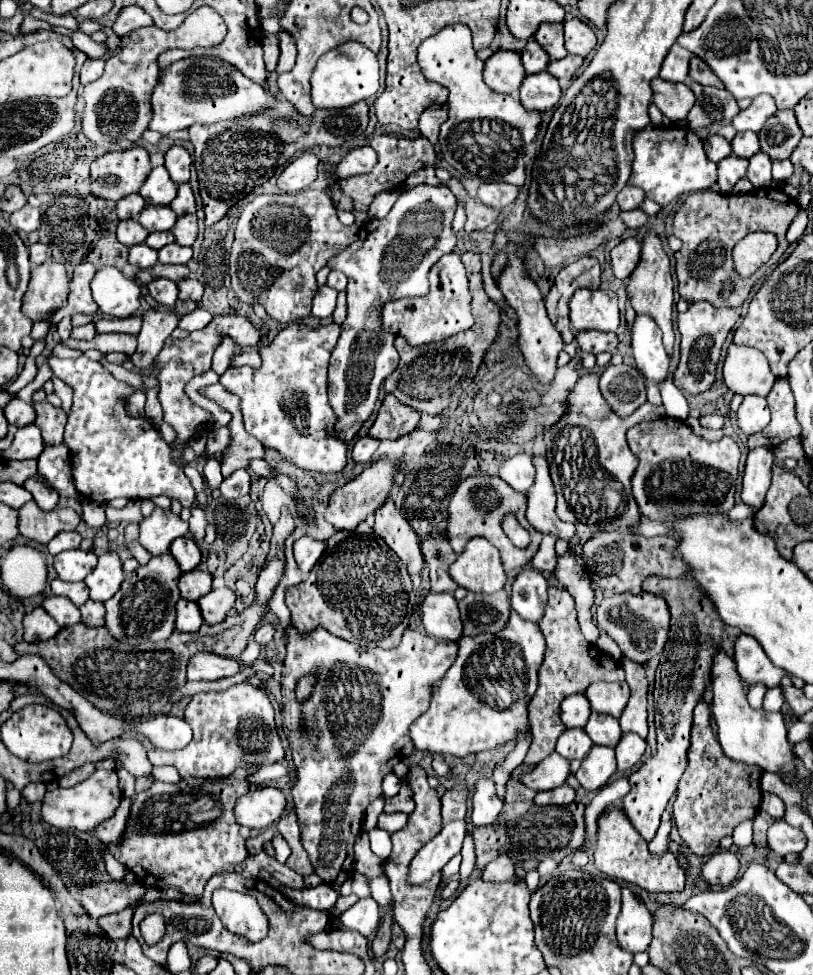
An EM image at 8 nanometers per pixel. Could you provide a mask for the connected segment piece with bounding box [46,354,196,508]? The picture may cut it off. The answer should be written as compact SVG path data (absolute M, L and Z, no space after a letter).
M54 354L46 356L46 364L54 376L64 380L74 390L74 402L68 414L64 432L64 444L70 448L70 464L74 486L80 494L94 502L110 502L114 498L150 498L168 496L190 508L194 502L194 488L188 476L172 464L170 448L146 418L134 418L126 410L126 400L136 392L126 382L116 380L100 362L92 362L86 356L76 360L64 360Z

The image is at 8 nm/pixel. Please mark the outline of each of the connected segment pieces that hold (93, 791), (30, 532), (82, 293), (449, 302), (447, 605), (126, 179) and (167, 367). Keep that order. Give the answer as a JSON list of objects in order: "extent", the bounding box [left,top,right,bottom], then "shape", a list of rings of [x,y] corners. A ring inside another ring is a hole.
[{"extent":[42,770,122,832],"shape":[[[96,770],[92,776],[72,788],[50,790],[42,802],[42,818],[56,828],[76,828],[90,832],[92,826],[100,826],[104,820],[112,818],[112,812],[116,812],[120,800],[122,790],[118,786],[116,771]]]},{"extent":[18,500,80,544],"shape":[[[34,500],[18,508],[20,534],[38,544],[48,544],[62,530],[76,530],[80,520],[80,514],[72,508],[54,508],[52,512],[44,512]]]},{"extent":[50,262,96,324],"shape":[[[88,262],[78,264],[74,268],[72,280],[70,280],[70,294],[68,294],[68,302],[64,308],[56,310],[54,316],[50,318],[52,324],[58,324],[64,316],[74,316],[74,314],[96,314],[96,302],[92,300],[90,294],[90,282],[92,276],[96,274],[96,268]]]},{"extent":[380,252,474,346],"shape":[[[456,252],[444,254],[430,270],[430,292],[422,298],[388,300],[380,310],[380,322],[386,332],[406,338],[412,346],[442,342],[456,332],[468,330],[474,324],[470,314],[470,292],[464,264]]]},{"extent":[420,592,462,640],"shape":[[[428,592],[420,606],[422,610],[422,624],[430,636],[440,640],[458,640],[462,636],[462,622],[458,604],[452,594],[444,592]]]},{"extent":[92,146,150,202],"shape":[[[134,146],[122,152],[108,152],[92,162],[92,192],[100,198],[118,202],[120,198],[134,194],[150,174],[150,158],[142,146]],[[116,178],[114,184],[108,180]]]},{"extent":[142,316,260,452],"shape":[[[216,316],[206,328],[190,332],[186,338],[182,340],[174,340],[168,338],[162,352],[158,354],[158,358],[154,360],[154,364],[150,368],[146,368],[142,374],[148,372],[156,372],[158,370],[158,400],[164,408],[164,422],[168,422],[174,432],[176,432],[176,444],[174,450],[182,450],[184,452],[184,442],[192,436],[192,432],[198,426],[206,426],[210,422],[210,414],[206,410],[202,410],[200,406],[196,406],[184,392],[184,386],[190,378],[194,378],[200,372],[210,370],[210,362],[212,362],[212,352],[216,350],[216,346],[222,342],[224,336],[234,338],[234,342],[238,342],[240,346],[256,346],[260,340],[260,330],[256,330],[252,326],[250,320],[242,318],[242,316]]]}]

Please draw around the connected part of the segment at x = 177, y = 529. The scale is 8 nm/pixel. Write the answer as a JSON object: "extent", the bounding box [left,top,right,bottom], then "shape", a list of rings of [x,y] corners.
{"extent":[140,508,188,554],"shape":[[[154,508],[154,512],[140,522],[140,544],[152,554],[166,554],[172,540],[188,534],[188,522],[178,514],[164,508]]]}

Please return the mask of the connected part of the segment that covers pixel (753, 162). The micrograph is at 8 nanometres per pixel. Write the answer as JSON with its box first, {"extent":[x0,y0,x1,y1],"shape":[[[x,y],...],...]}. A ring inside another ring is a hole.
{"extent":[746,152,772,188],"shape":[[[758,152],[756,156],[750,158],[746,178],[752,182],[754,188],[768,188],[772,182],[770,170],[772,170],[772,160],[764,152]]]}

